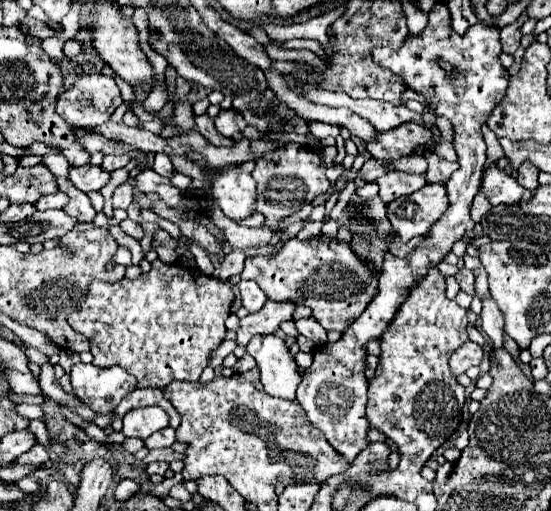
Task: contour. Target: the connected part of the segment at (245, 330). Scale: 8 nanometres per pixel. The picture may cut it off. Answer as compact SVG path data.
M267 300L265 306L259 312L247 314L245 318L241 318L241 326L237 330L239 346L247 346L249 340L255 334L273 334L273 332L277 332L281 322L293 320L295 308L297 308L295 302L273 302L273 300Z

